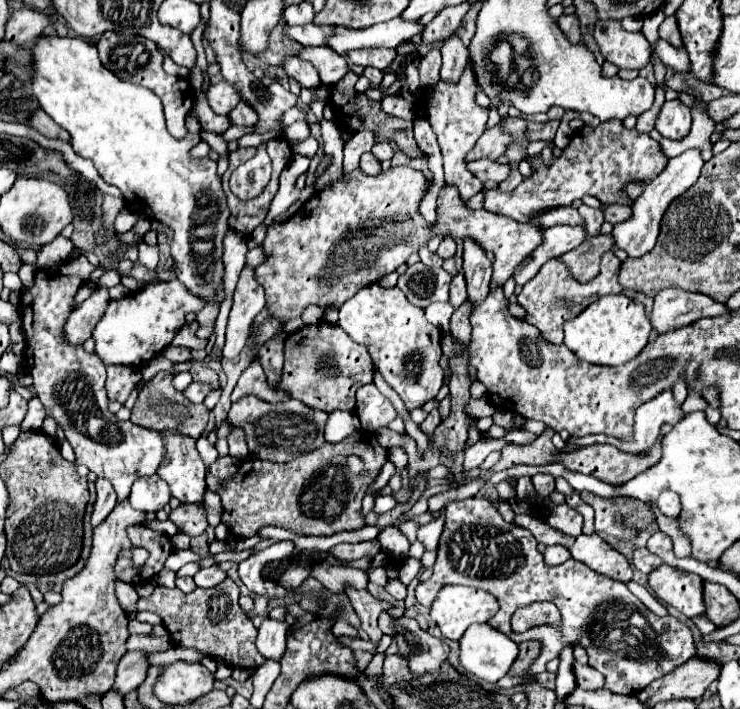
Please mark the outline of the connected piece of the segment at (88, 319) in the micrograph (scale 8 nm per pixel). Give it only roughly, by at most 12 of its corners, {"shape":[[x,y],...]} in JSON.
{"shape":[[97,286],[65,326],[69,344],[83,344],[105,314],[109,288]]}

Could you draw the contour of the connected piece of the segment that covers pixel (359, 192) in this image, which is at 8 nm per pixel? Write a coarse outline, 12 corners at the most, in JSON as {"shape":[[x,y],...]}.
{"shape":[[409,166],[355,170],[263,242],[269,312],[341,308],[429,240]]}

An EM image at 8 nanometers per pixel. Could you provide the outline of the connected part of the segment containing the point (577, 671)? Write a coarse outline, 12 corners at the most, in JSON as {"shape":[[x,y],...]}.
{"shape":[[573,662],[577,686],[583,690],[603,688],[603,676],[589,664]]}

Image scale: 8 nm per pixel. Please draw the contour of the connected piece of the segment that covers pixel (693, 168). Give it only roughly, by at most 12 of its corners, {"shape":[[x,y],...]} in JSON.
{"shape":[[693,148],[669,160],[613,228],[615,246],[647,254],[667,206],[703,168]]}

